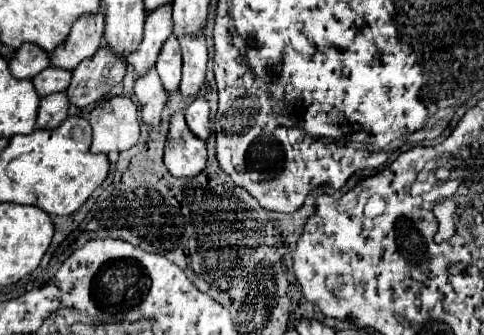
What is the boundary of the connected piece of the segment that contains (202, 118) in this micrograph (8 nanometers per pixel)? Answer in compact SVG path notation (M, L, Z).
M197 96L193 104L185 110L185 120L195 136L199 136L203 142L209 140L209 104L203 96Z

